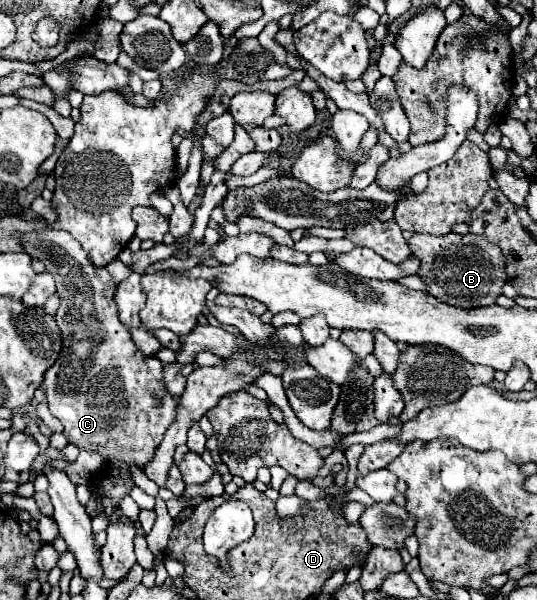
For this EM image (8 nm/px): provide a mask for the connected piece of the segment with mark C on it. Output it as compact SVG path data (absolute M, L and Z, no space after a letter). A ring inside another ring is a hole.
M33 229L29 231L29 235L21 235L21 245L25 253L29 253L33 259L39 259L55 277L57 295L61 297L55 319L63 333L63 351L57 363L45 373L43 381L49 411L65 425L63 435L69 443L77 445L79 449L89 449L103 455L105 467L99 471L97 479L93 479L93 485L95 491L103 495L99 499L105 511L111 515L119 507L121 499L129 495L129 489L135 485L131 481L131 465L143 471L147 461L151 461L153 451L161 443L167 427L175 421L177 399L167 391L163 383L163 363L157 357L145 357L133 343L131 333L119 321L117 305L113 301L117 283L111 279L107 269L95 267L81 245L69 233L59 229ZM115 463L119 463L117 479L113 479Z

